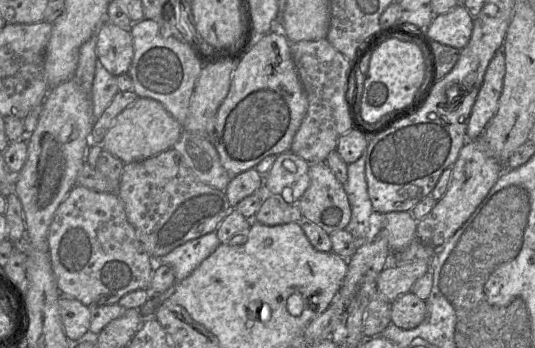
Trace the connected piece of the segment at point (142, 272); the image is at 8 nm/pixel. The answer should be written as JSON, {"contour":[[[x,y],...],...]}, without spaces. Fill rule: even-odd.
{"contour":[[[76,184],[55,212],[49,228],[48,246],[60,294],[77,299],[87,307],[118,304],[123,296],[132,291],[147,290],[155,269],[155,260],[137,239],[116,192],[96,192]]]}

